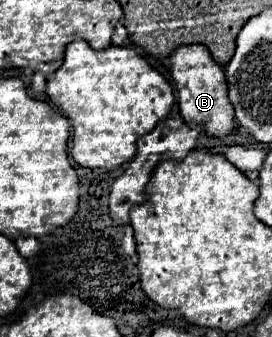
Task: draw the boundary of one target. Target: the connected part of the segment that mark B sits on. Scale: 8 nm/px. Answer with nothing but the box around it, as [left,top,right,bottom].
[170,45,236,139]

